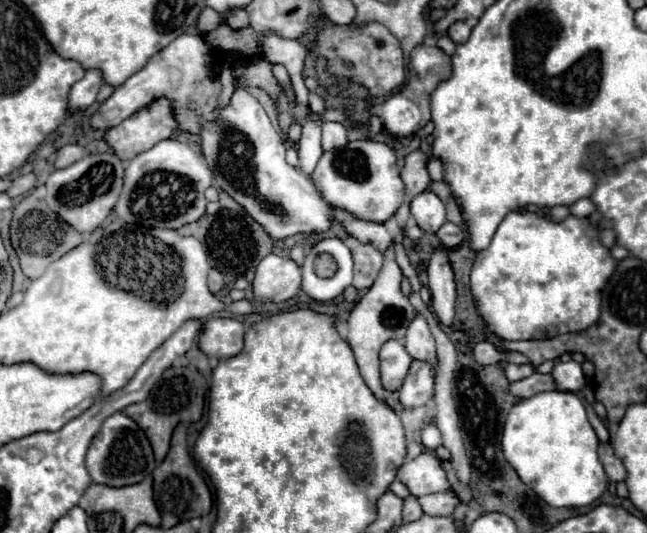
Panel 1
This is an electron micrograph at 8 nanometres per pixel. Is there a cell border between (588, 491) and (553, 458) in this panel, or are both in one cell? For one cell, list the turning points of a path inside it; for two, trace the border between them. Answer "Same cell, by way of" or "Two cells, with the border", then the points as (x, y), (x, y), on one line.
Same cell, by way of (571, 475)

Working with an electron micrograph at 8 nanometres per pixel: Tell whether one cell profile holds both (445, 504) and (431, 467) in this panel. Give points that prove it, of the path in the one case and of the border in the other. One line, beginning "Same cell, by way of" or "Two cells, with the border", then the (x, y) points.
Two cells, with the border (419, 497), (430, 495), (431, 493), (438, 493), (439, 491), (444, 491), (445, 489), (451, 488)

